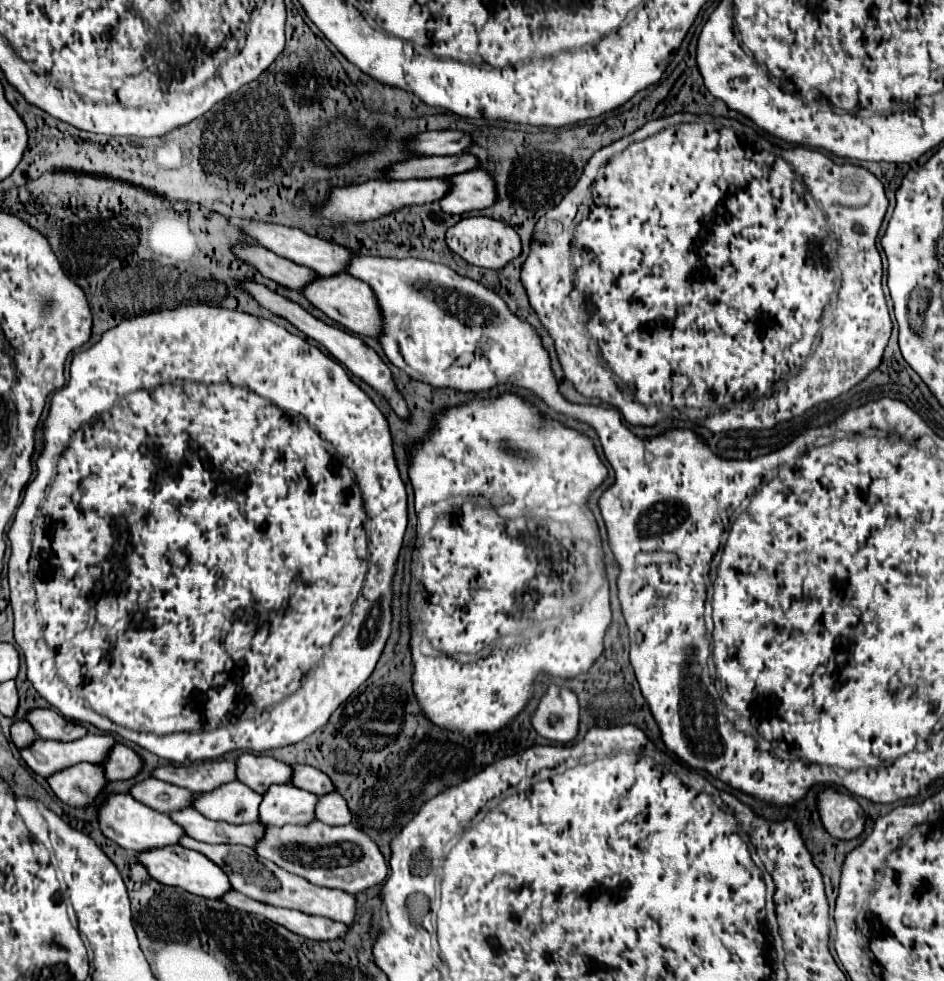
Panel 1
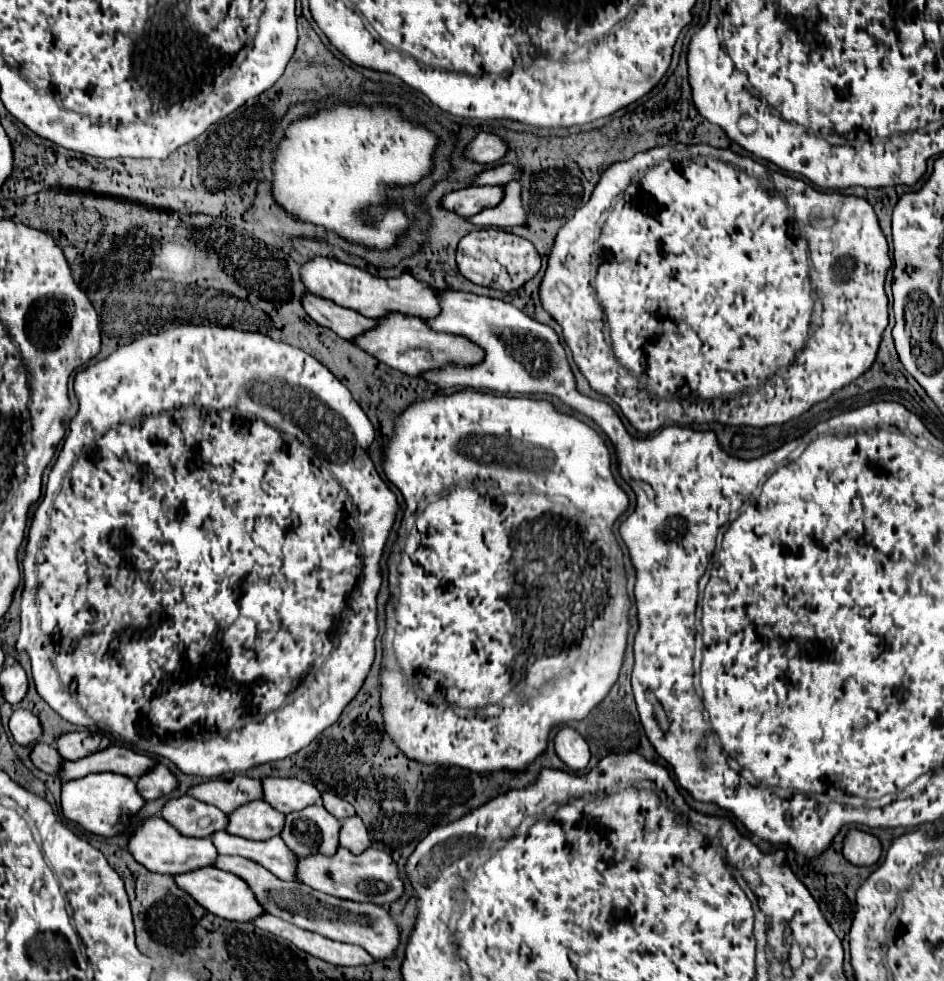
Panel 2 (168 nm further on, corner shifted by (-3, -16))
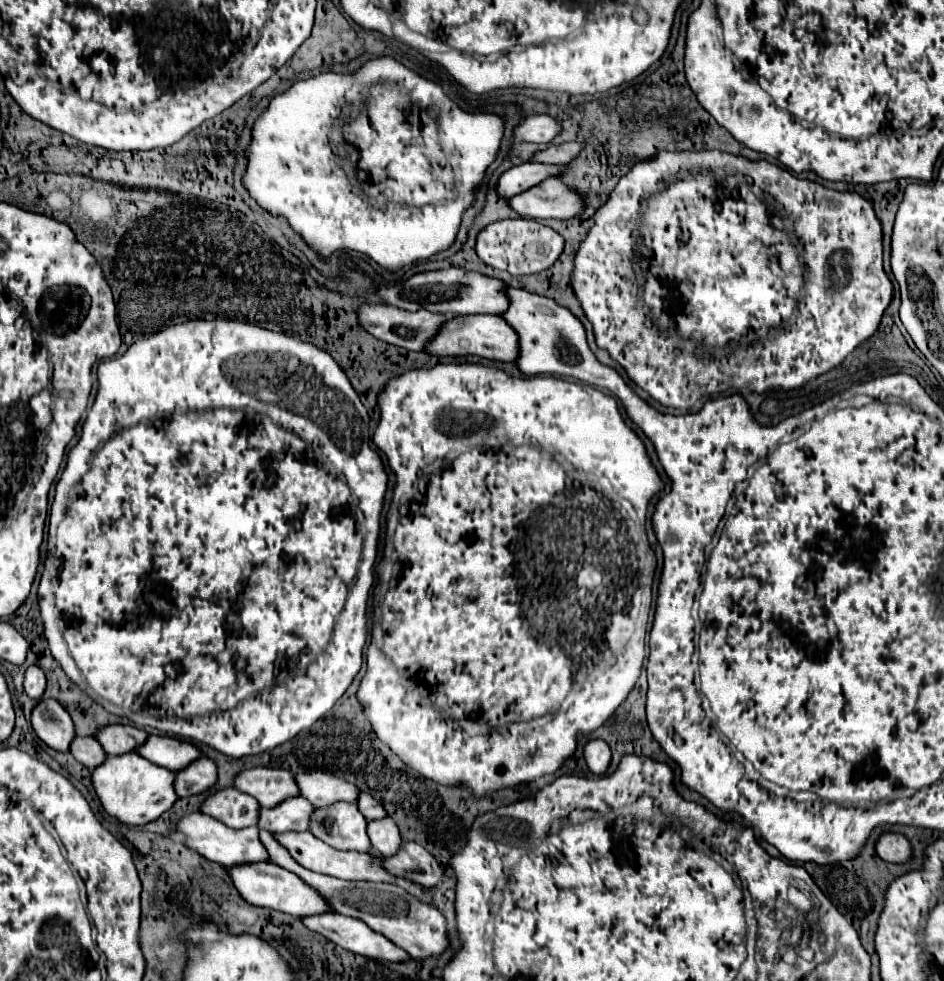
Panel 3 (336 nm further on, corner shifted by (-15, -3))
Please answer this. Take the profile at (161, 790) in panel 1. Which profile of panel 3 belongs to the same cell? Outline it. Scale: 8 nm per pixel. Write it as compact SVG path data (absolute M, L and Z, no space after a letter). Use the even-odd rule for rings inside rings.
M234 787L220 789L212 793L202 805L200 813L206 813L228 827L242 829L258 823L258 801L246 793L236 791Z

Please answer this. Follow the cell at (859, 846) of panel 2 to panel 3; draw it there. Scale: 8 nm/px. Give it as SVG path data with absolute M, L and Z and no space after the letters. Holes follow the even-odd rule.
M882 833L876 841L876 855L890 863L904 863L910 859L912 849L904 835L900 833Z

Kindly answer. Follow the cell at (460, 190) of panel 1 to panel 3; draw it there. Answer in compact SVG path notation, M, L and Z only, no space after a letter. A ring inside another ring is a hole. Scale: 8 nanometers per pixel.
M544 179L536 187L508 199L508 205L530 219L570 219L582 211L582 197L556 179Z

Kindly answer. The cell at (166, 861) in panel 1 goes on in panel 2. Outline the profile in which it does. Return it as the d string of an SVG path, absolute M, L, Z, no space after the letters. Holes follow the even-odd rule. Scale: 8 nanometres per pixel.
M216 866L200 868L196 872L186 872L184 876L176 876L176 884L186 888L186 892L190 892L190 896L194 896L198 904L204 904L204 908L208 908L212 914L220 918L234 920L234 922L252 922L258 916L266 914L264 906L256 900L256 894L252 892L246 880L242 880L232 872L224 872Z

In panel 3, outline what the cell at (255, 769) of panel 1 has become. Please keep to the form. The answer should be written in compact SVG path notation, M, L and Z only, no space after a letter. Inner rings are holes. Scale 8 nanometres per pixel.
M322 771L300 773L300 775L294 775L294 779L296 779L296 785L300 787L300 795L306 797L314 807L326 807L336 801L354 803L360 795L360 791L352 783Z

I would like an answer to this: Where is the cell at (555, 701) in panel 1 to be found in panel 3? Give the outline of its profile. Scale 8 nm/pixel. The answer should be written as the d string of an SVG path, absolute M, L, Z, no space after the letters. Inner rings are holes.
M590 739L590 741L586 741L584 743L584 759L586 759L586 763L588 763L588 767L590 767L592 773L602 775L608 769L610 759L612 759L608 743L602 741L602 739Z

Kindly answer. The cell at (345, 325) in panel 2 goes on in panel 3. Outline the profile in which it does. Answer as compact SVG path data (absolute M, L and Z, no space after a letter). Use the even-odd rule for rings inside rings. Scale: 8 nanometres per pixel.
M362 303L358 309L358 323L360 327L366 327L366 331L370 335L374 335L376 339L396 345L396 347L404 347L410 351L422 351L424 345L436 335L436 331L440 329L440 325L446 321L446 315L436 315L430 311L402 311L396 307L388 307L388 305L374 305L374 303Z

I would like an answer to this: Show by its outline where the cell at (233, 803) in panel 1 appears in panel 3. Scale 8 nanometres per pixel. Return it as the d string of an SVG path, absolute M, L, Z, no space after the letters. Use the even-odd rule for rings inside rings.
M300 795L284 799L284 803L278 803L272 809L260 809L258 829L266 829L272 833L306 831L312 809L314 807Z

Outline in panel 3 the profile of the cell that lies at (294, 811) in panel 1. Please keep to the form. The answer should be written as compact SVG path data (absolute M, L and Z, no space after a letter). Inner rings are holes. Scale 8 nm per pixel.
M332 803L332 807L314 809L310 815L310 833L336 849L370 849L366 819L354 803Z

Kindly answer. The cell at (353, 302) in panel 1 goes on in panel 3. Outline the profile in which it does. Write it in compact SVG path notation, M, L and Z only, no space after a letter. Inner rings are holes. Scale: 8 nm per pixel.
M452 315L448 323L440 327L432 345L428 345L428 355L436 357L482 357L490 361L512 361L518 355L518 337L512 327L498 315Z

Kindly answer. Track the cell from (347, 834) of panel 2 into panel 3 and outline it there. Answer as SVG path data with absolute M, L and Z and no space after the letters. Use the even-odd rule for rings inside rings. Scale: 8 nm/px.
M390 817L368 821L368 837L370 837L372 847L386 857L394 855L398 851L398 847L402 845L398 827Z

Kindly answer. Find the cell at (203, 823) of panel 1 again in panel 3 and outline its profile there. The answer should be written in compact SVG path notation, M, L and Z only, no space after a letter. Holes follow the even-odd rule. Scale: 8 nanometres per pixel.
M286 831L286 833L274 833L276 841L288 849L288 853L292 855L292 859L296 859L296 863L300 863L302 867L308 867L310 871L316 873L324 873L324 875L332 875L338 879L352 879L352 881L386 881L386 883L396 883L402 885L408 893L416 895L418 899L426 897L428 893L420 887L414 885L406 879L392 879L392 875L388 875L378 863L374 863L366 853L358 853L358 851L338 851L330 845L326 845L324 841L316 839L310 831Z

